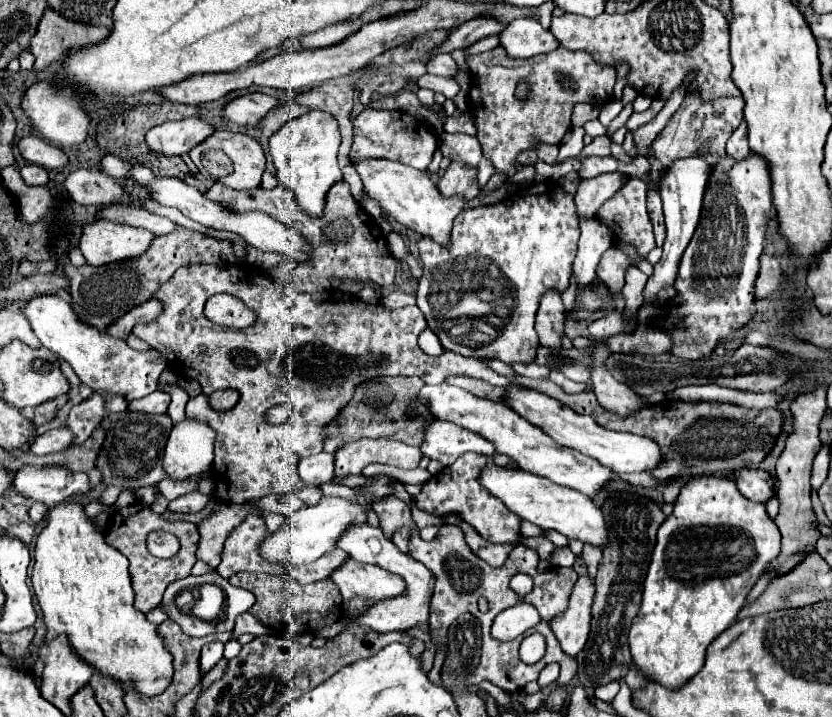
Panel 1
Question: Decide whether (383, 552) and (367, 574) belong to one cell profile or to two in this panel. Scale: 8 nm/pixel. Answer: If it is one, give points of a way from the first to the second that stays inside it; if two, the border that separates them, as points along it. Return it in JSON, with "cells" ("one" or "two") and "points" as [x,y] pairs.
{"cells":"two","points":[[350,556],[361,563],[372,563],[385,571],[400,575],[406,583],[406,589]]}

